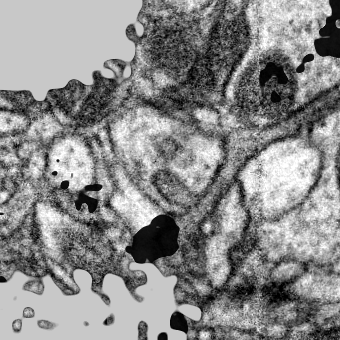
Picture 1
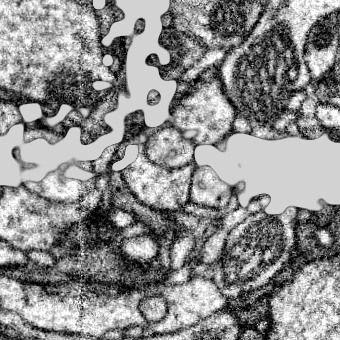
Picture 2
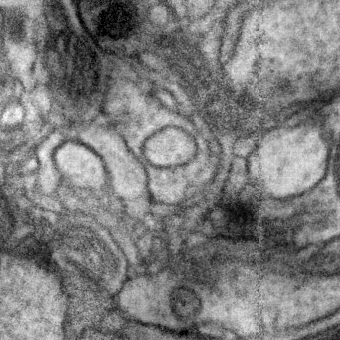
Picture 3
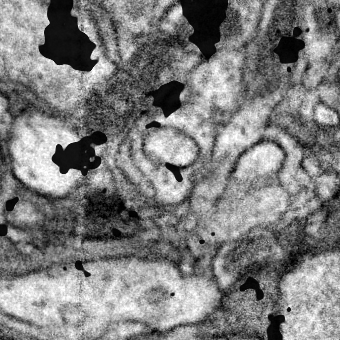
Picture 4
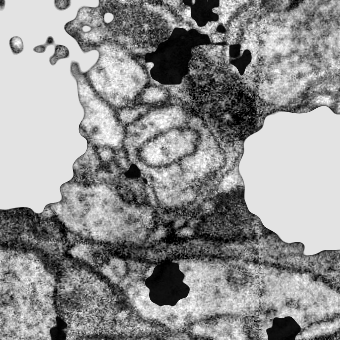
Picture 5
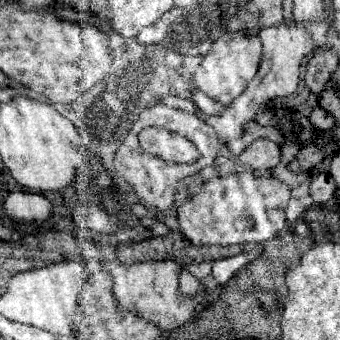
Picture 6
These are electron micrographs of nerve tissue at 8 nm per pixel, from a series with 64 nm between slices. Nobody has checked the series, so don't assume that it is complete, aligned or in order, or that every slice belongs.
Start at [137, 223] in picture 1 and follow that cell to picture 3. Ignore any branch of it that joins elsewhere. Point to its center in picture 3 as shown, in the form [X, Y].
[128, 177]

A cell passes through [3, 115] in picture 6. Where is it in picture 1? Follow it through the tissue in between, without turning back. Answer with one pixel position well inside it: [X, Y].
[276, 179]

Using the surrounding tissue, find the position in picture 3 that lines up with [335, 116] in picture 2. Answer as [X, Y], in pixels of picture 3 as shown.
[4, 116]

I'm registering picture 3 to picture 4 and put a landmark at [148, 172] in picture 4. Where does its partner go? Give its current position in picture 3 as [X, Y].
[191, 172]

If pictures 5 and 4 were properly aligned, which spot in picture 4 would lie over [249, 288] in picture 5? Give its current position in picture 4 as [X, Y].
[90, 288]

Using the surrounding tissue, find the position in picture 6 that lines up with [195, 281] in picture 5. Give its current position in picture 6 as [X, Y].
[144, 281]

